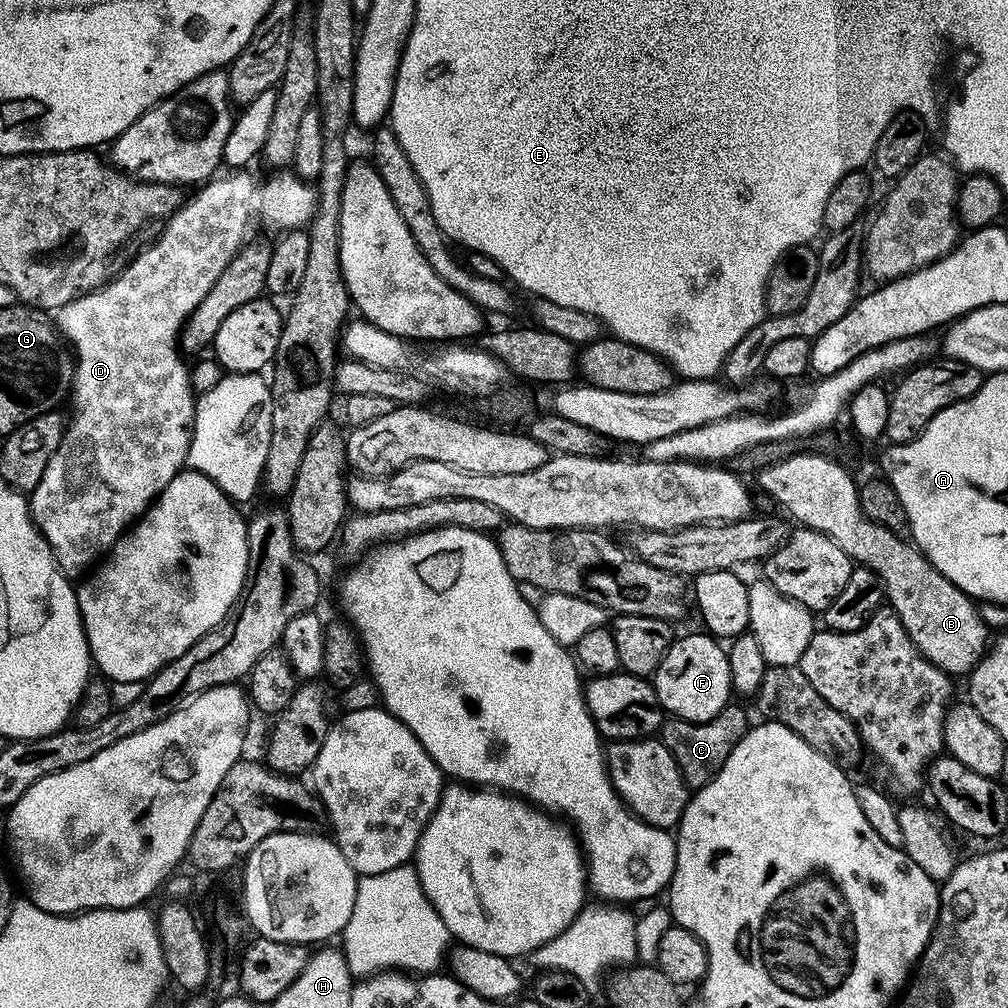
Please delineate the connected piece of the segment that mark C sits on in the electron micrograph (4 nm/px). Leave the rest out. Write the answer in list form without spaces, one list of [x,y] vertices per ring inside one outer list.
[[[729,702],[718,715],[706,722],[665,719],[658,736],[664,741],[666,750],[670,750],[689,789],[699,790],[716,777],[718,770],[722,770],[722,766],[726,766],[726,758],[730,758],[730,754],[734,754],[734,746],[738,746],[738,742],[742,742],[749,727],[750,721],[748,721],[747,714],[736,705],[736,702]]]

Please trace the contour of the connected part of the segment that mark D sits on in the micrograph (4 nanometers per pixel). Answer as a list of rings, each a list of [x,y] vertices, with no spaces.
[[[236,170],[228,174],[232,176],[222,177],[223,175],[221,175],[219,178],[207,181],[197,191],[201,191],[197,196],[192,196],[189,200],[187,197],[181,203],[180,208],[160,229],[160,234],[155,241],[137,252],[134,259],[124,267],[124,271],[119,276],[114,277],[104,287],[96,289],[95,292],[85,292],[66,306],[55,309],[54,323],[61,337],[70,345],[76,362],[76,373],[72,379],[70,389],[72,416],[70,412],[70,419],[64,429],[64,437],[58,446],[58,450],[54,450],[54,458],[50,458],[50,463],[46,465],[46,474],[42,474],[42,482],[38,482],[38,486],[30,493],[30,507],[32,509],[32,521],[36,524],[37,530],[44,535],[54,558],[58,562],[58,566],[69,577],[76,578],[79,572],[85,571],[84,573],[87,573],[101,557],[107,554],[114,546],[117,538],[128,531],[148,511],[148,507],[150,507],[153,500],[160,495],[162,490],[166,490],[169,482],[188,463],[197,397],[192,391],[192,374],[189,365],[187,363],[184,365],[183,358],[185,359],[185,357],[178,347],[178,341],[181,339],[182,329],[187,324],[189,316],[202,302],[202,298],[206,298],[206,294],[210,294],[214,282],[218,282],[218,274],[222,274],[222,270],[226,270],[226,266],[235,258],[241,247],[255,237],[252,235],[255,234],[256,227],[259,224],[264,228],[269,228],[272,232],[276,232],[275,234],[300,230],[311,224],[312,216],[316,212],[317,189],[311,183],[301,180],[295,171],[280,170],[277,172],[280,173],[277,176],[270,177],[269,180],[259,180],[258,177],[251,176],[251,171]]]

